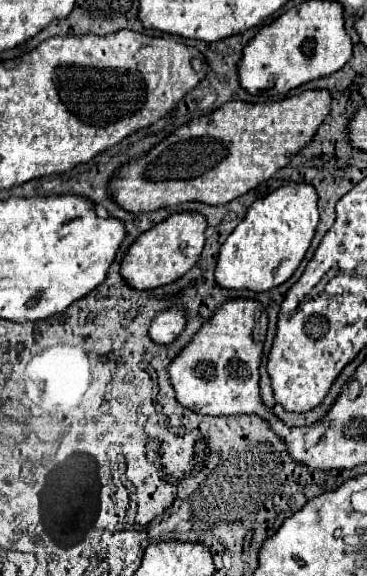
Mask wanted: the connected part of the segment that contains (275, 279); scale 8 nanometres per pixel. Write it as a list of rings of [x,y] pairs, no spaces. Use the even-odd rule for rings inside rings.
[[[291,183],[257,199],[245,219],[221,245],[215,283],[221,289],[251,289],[257,293],[279,287],[303,261],[317,223],[317,193],[309,183]]]

